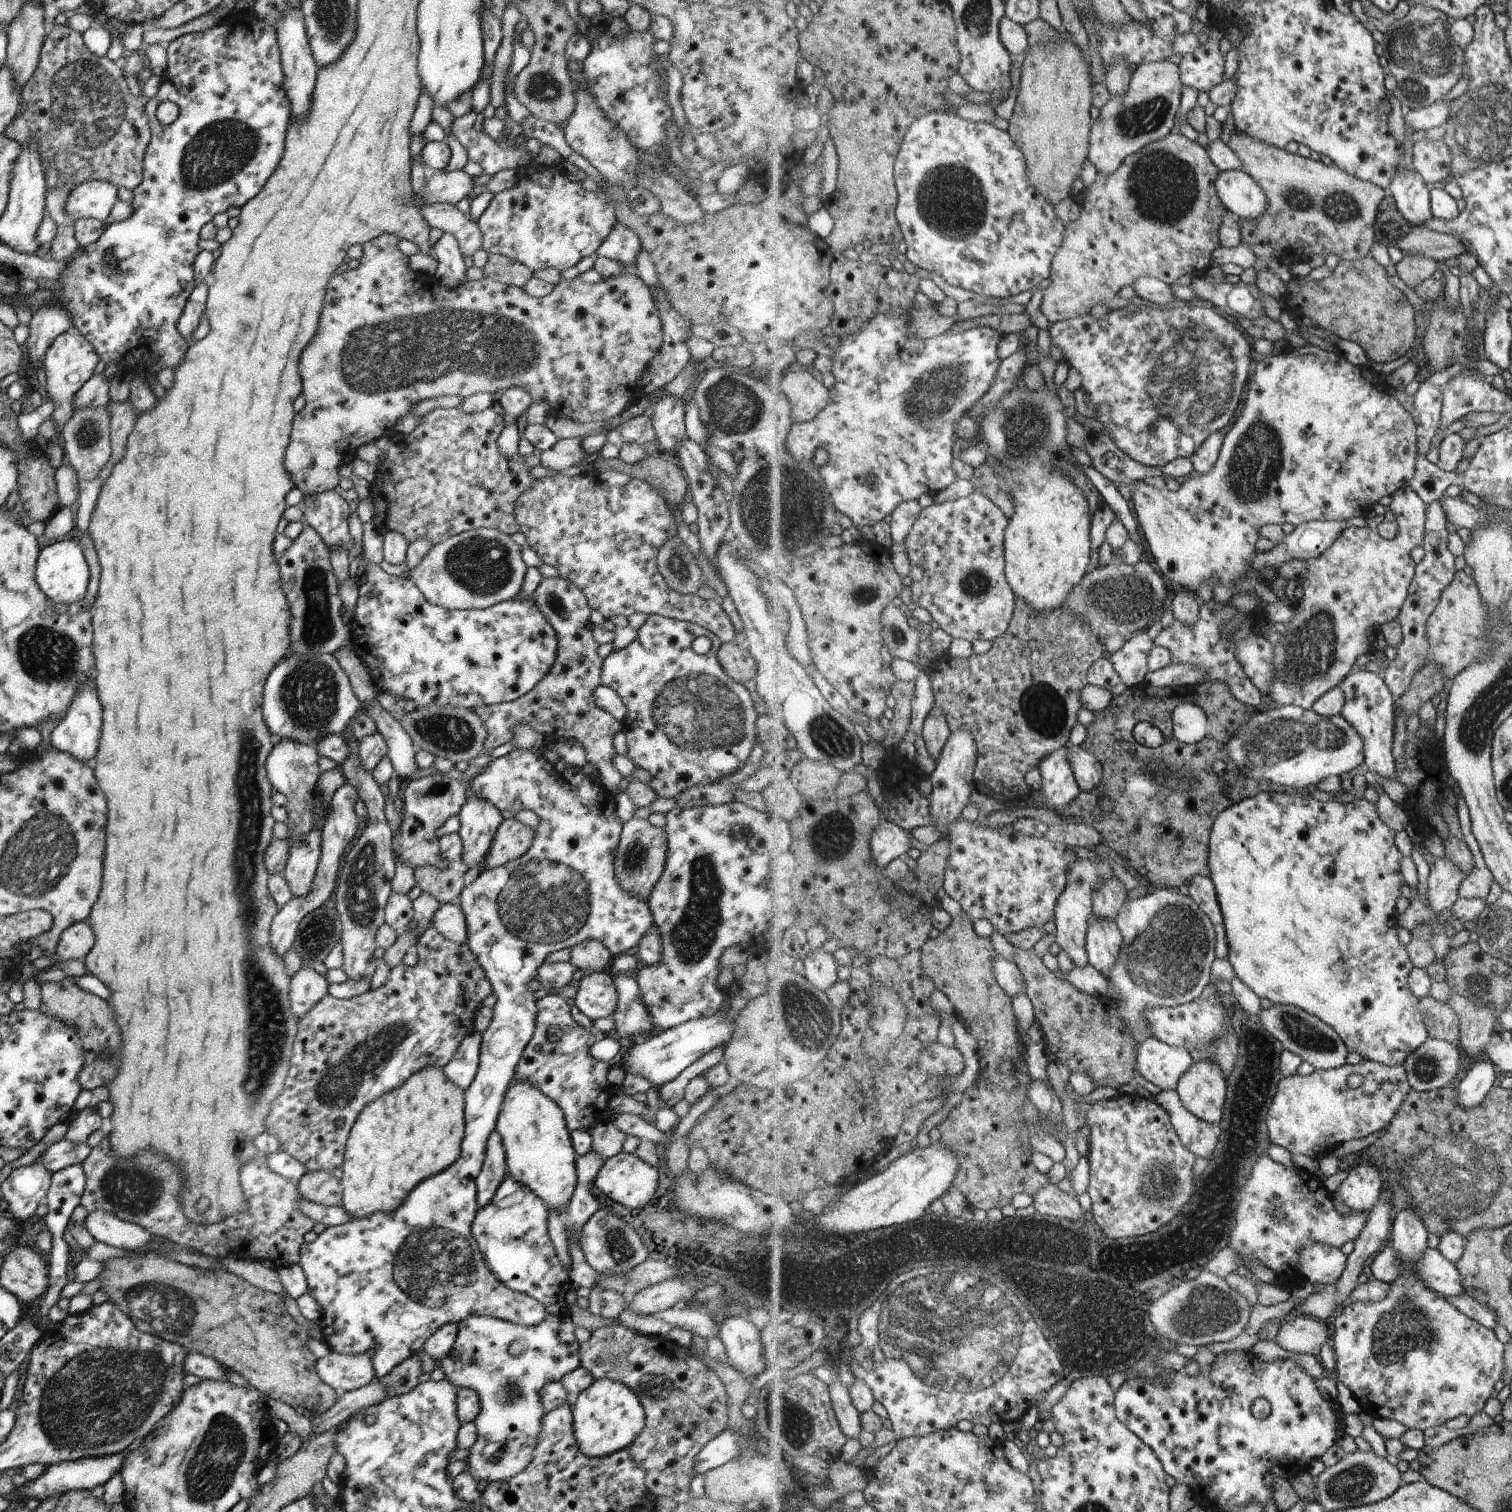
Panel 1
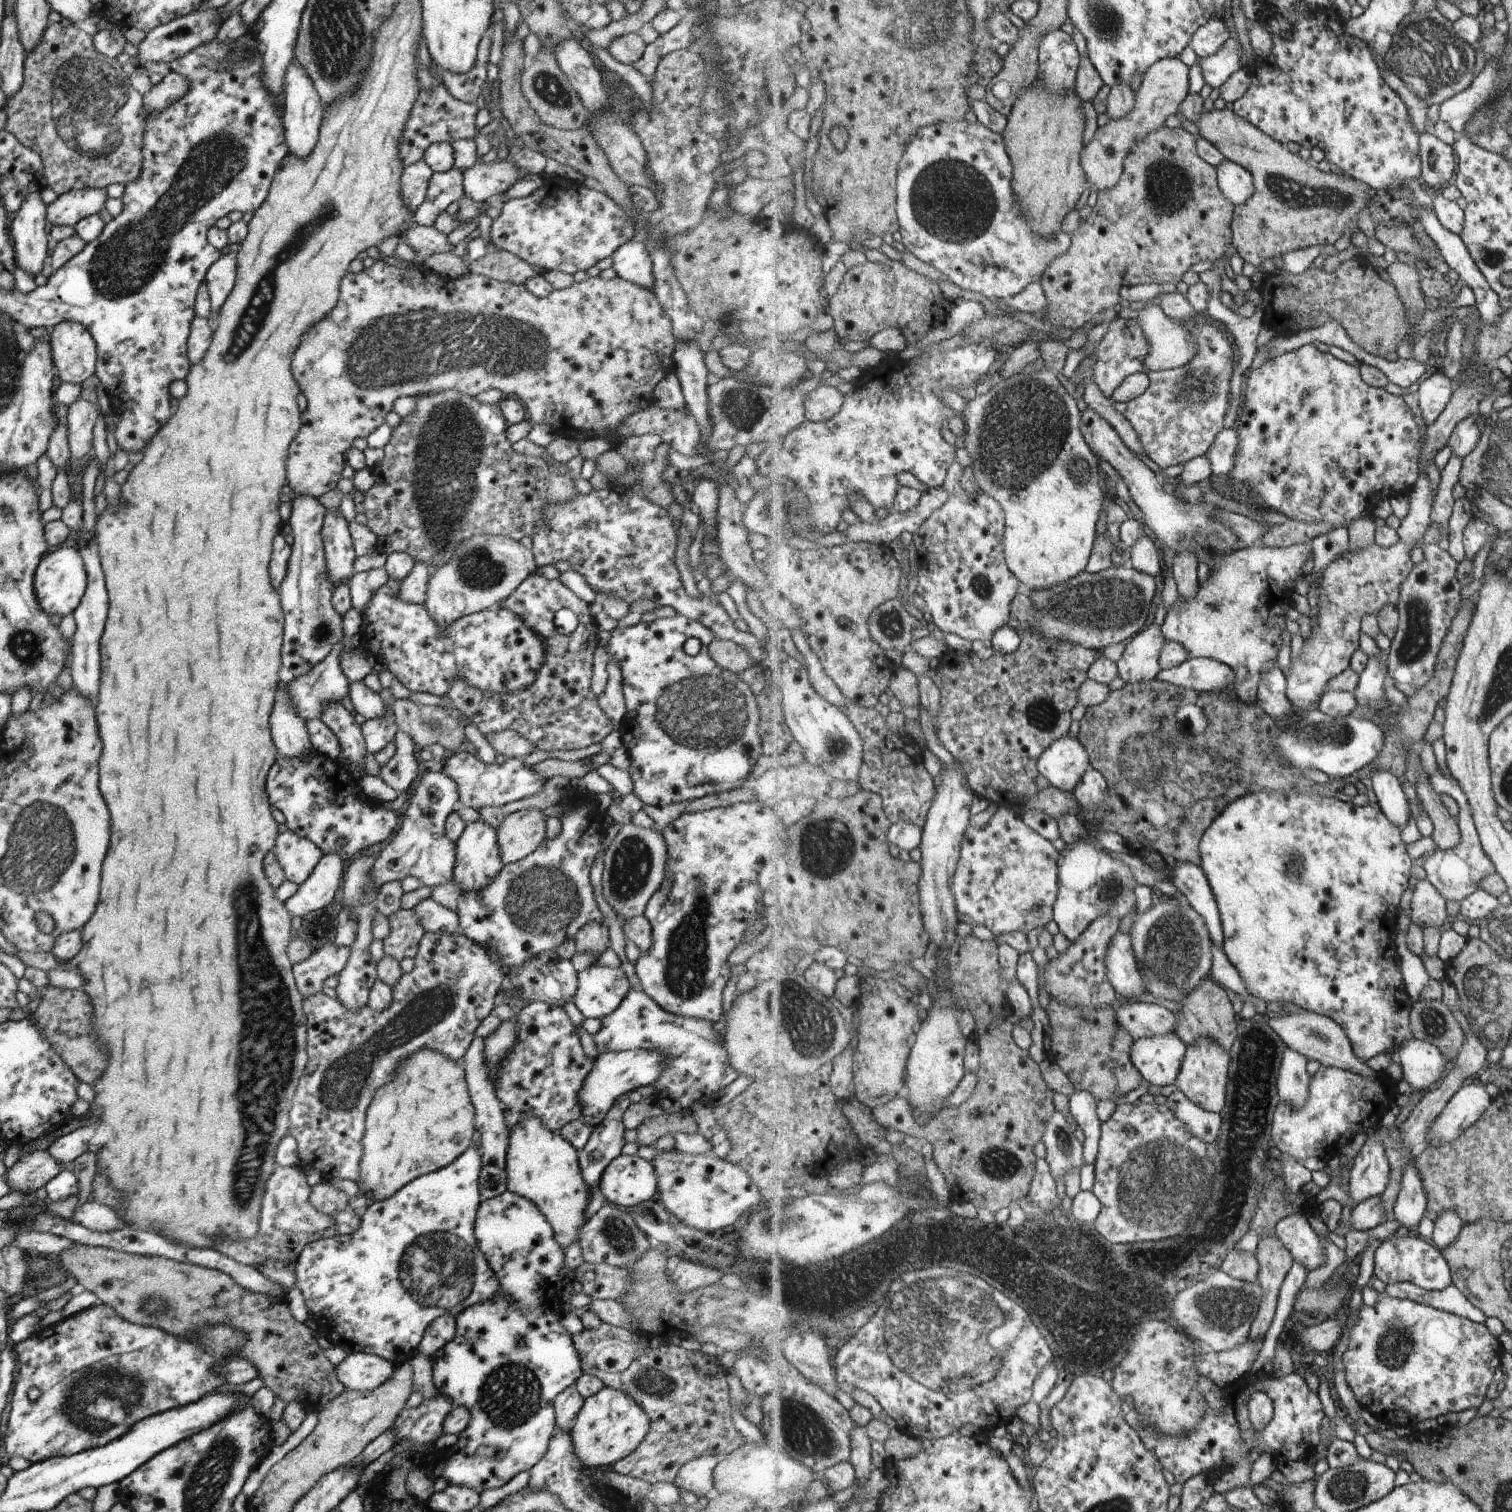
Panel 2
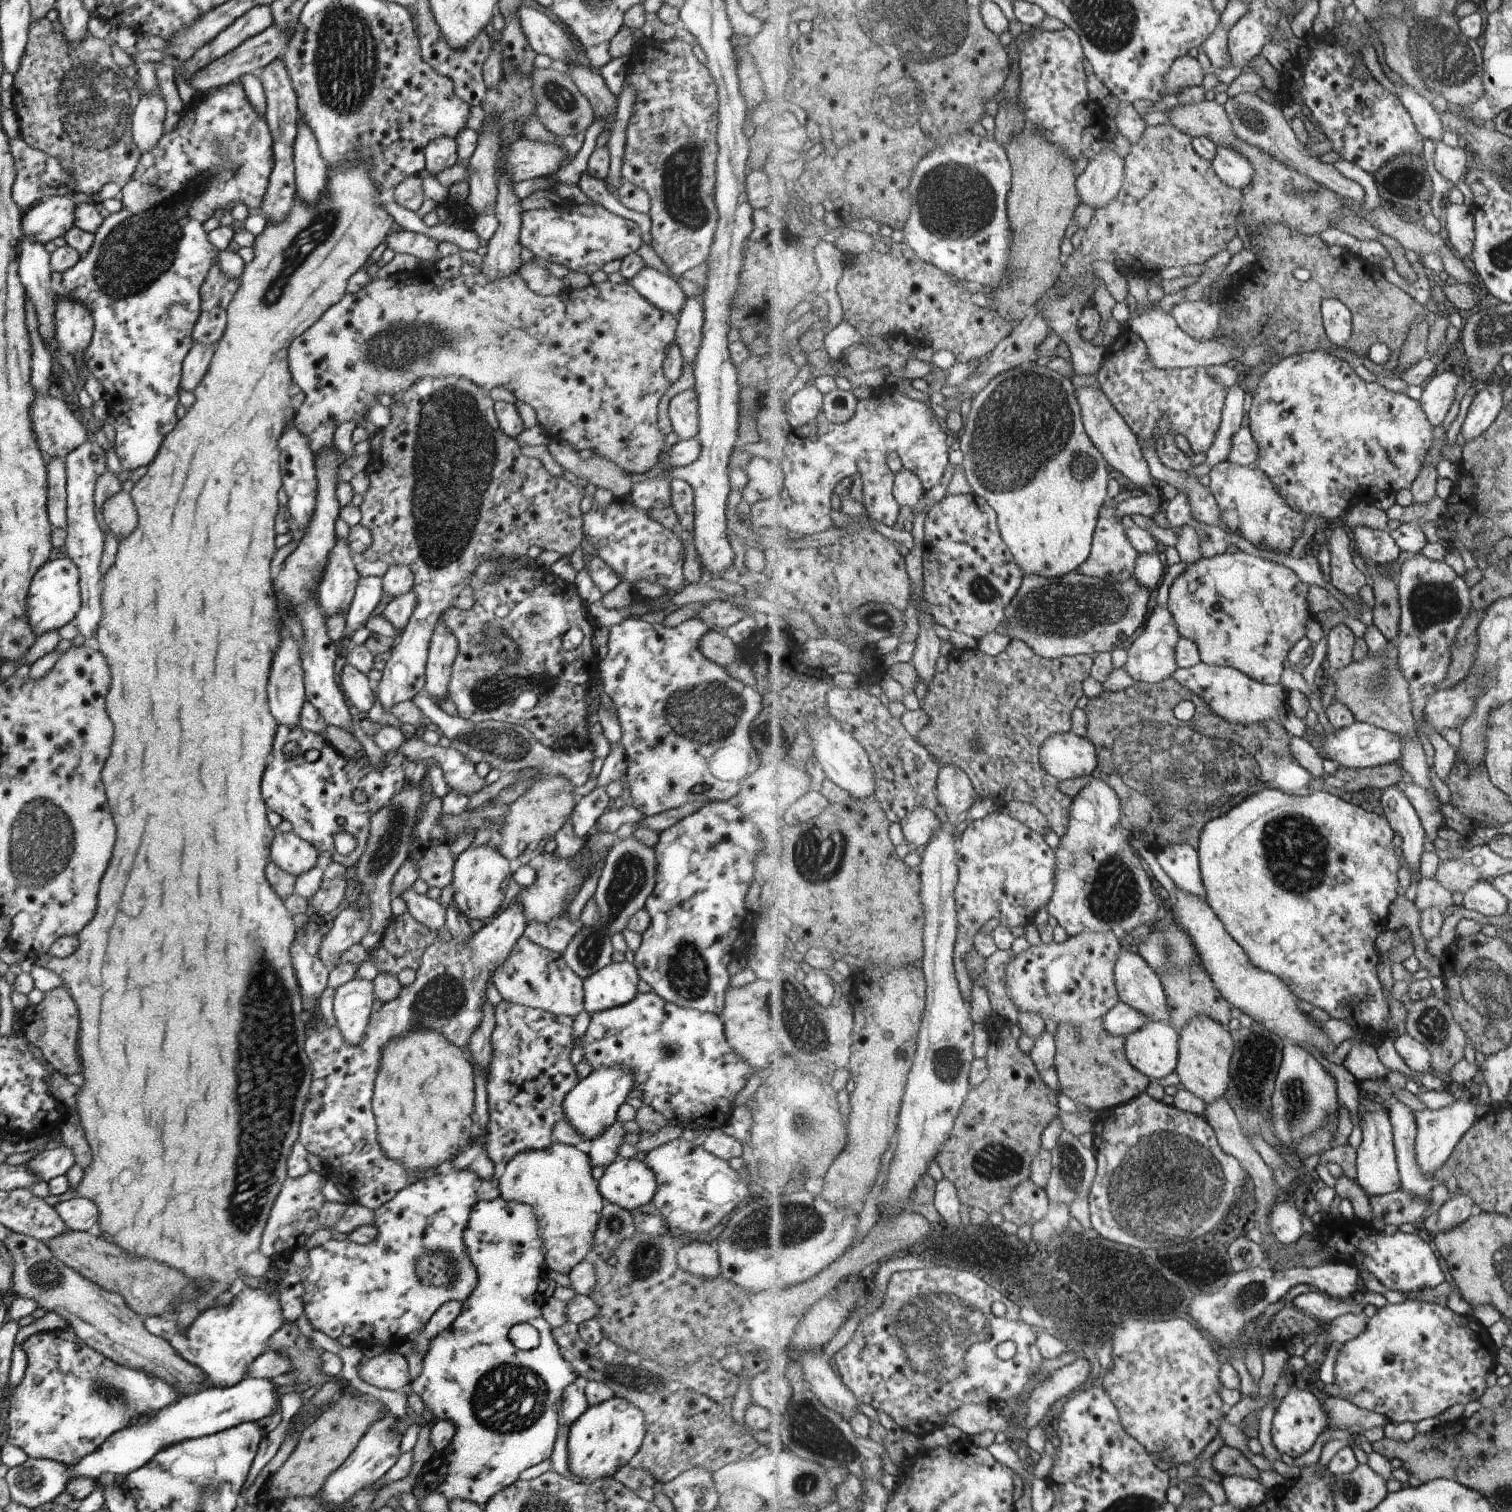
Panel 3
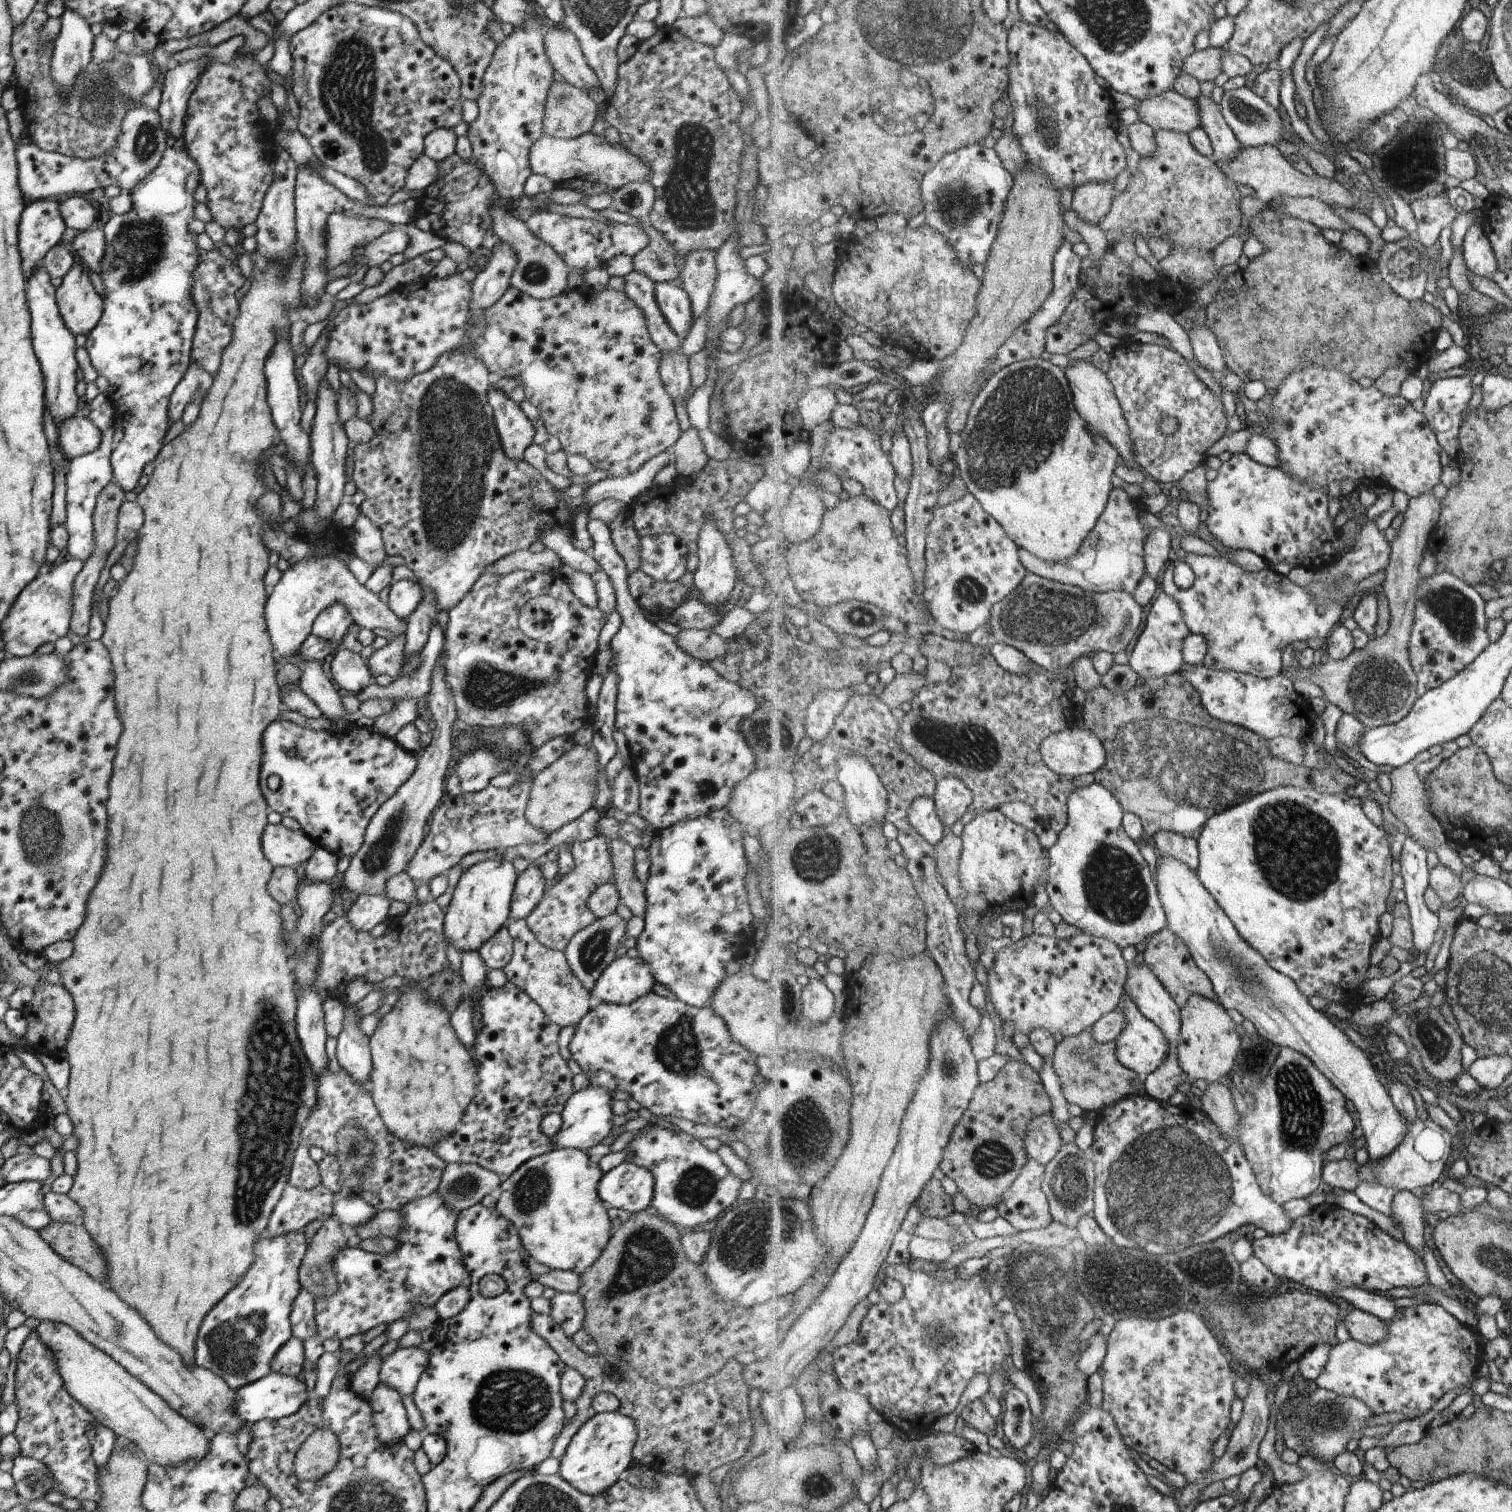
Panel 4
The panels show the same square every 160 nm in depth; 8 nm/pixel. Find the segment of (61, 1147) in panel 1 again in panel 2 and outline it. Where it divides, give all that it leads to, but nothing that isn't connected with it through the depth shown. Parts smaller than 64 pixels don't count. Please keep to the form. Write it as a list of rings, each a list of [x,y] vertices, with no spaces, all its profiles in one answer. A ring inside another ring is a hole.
[[[47,1150],[23,1153],[6,1169],[5,1178],[9,1190],[34,1193],[37,1188],[63,1170]]]

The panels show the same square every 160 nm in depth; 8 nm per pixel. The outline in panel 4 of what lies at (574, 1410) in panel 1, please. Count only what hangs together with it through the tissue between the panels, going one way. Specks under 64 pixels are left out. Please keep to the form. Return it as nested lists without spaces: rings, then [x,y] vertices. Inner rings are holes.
[[[617,1411],[595,1413],[571,1437],[559,1461],[558,1475],[575,1490],[595,1496],[605,1492],[618,1481],[617,1476],[632,1462],[632,1448],[636,1441],[635,1425],[631,1418]]]

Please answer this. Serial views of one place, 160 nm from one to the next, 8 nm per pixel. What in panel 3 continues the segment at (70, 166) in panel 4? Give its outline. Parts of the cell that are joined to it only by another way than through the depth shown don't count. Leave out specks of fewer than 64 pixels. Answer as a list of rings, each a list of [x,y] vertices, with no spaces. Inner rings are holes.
[[[157,94],[141,95],[130,116],[130,137],[141,154],[155,148],[163,134],[165,114],[163,97]],[[20,137],[8,141],[10,155],[14,160],[14,181],[11,187],[13,202],[23,211],[29,209],[45,197],[71,197],[74,194],[74,180],[69,171],[66,171],[60,162],[39,149],[31,148]]]

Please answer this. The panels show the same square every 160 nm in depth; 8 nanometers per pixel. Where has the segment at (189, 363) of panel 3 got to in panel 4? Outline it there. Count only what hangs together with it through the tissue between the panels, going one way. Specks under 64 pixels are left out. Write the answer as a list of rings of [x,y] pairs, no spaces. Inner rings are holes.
[[[191,362],[170,394],[167,407],[169,426],[180,418],[186,404],[189,402],[201,404],[211,385],[212,376]]]

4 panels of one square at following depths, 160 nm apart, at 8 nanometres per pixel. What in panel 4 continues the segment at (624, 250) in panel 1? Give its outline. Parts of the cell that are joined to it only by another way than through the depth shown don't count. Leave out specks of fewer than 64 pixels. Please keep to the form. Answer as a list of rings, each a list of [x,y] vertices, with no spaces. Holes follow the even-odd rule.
[[[671,282],[654,284],[654,299],[667,326],[680,340],[687,336],[692,325],[692,312],[687,293]]]

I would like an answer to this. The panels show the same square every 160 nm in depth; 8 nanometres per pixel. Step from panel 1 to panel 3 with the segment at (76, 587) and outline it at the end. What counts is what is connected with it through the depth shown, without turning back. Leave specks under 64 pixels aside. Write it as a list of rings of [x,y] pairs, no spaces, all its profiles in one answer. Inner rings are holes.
[[[69,558],[48,560],[32,576],[25,597],[25,608],[30,629],[35,636],[48,630],[59,630],[67,622],[71,622],[80,607],[80,586],[78,568]]]

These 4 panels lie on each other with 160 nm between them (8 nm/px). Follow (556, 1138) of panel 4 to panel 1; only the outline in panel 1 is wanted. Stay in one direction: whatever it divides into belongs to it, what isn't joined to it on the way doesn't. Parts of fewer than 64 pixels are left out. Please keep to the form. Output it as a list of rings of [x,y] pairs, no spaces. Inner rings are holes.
[[[720,1008],[711,1016],[688,1020],[686,1023],[662,1030],[644,1041],[635,1042],[625,1051],[620,1068],[625,1074],[640,1076],[654,1086],[665,1084],[679,1076],[684,1068],[714,1046],[727,1044],[731,1038],[733,1016],[733,1012],[725,1013]]]

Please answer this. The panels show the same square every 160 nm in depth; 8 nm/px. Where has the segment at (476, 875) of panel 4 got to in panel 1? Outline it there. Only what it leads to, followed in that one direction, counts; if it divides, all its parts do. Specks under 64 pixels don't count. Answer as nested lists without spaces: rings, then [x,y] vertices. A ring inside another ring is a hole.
[[[475,796],[464,802],[457,816],[460,827],[456,833],[462,842],[460,867],[471,877],[484,868],[483,862],[502,818],[500,810]]]

